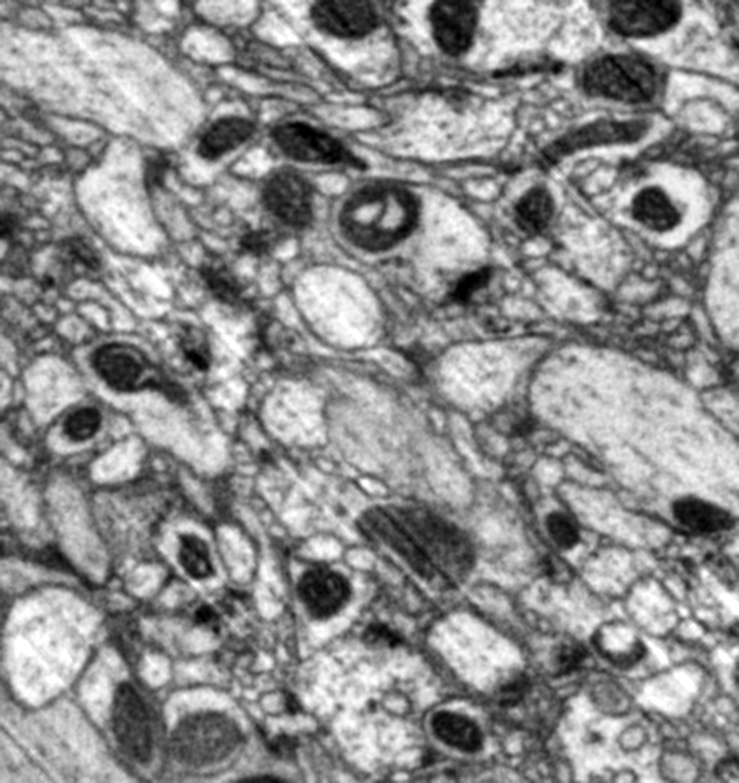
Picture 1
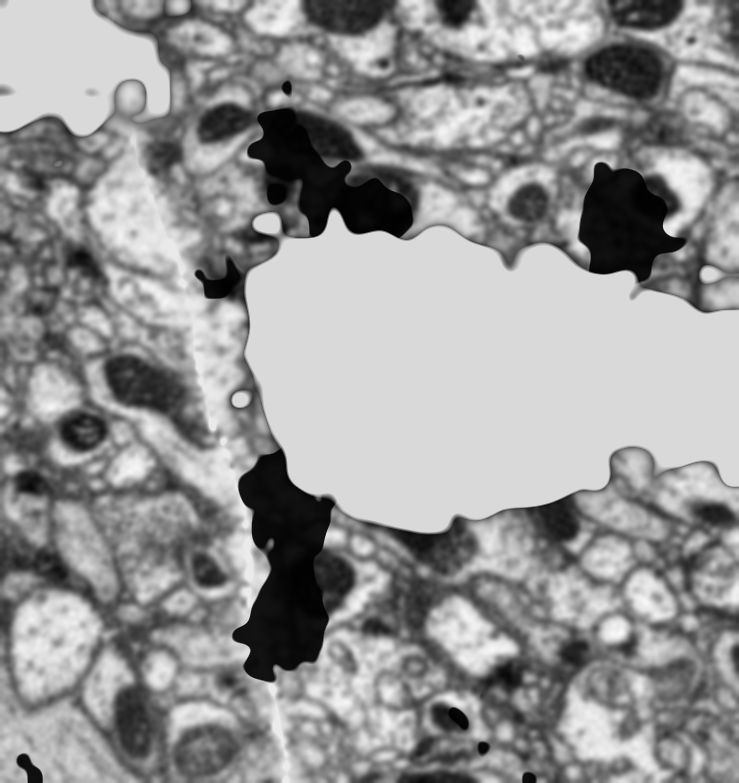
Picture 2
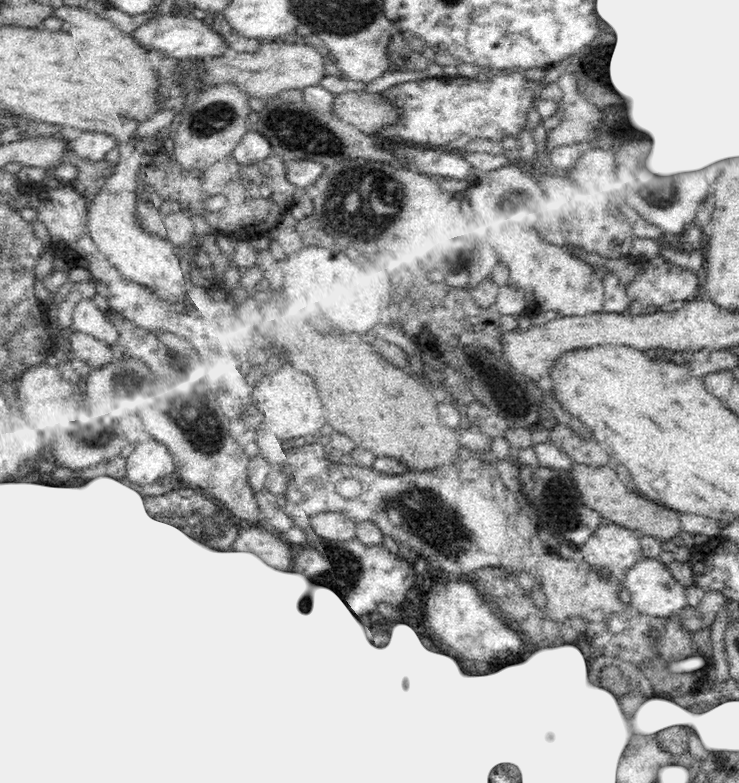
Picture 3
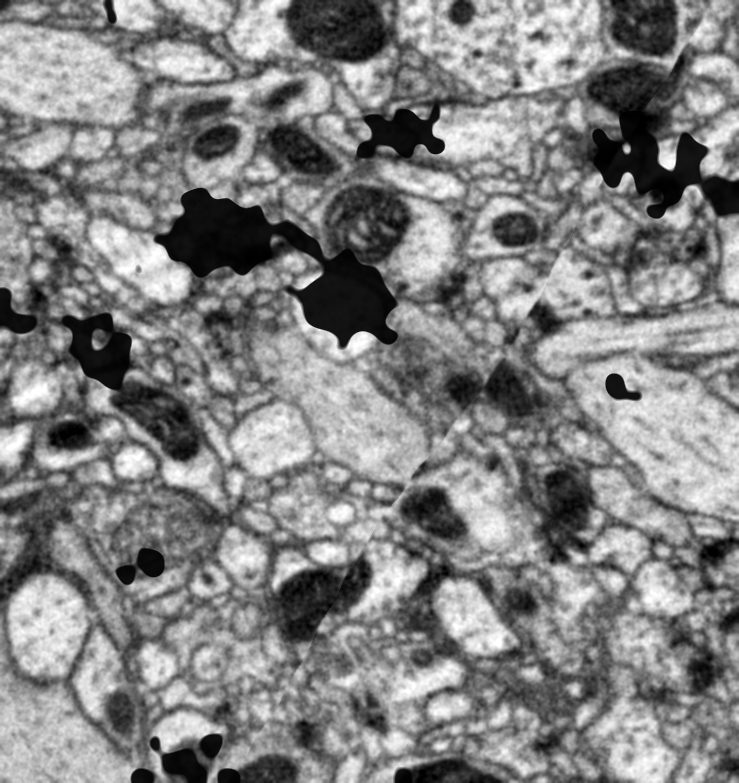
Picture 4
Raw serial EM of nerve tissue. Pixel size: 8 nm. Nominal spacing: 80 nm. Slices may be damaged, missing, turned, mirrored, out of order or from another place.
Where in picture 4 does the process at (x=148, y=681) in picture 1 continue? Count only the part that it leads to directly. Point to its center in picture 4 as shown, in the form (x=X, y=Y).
(x=158, y=666)

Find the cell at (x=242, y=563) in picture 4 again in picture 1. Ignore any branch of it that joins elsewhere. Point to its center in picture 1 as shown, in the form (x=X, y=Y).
(x=238, y=550)

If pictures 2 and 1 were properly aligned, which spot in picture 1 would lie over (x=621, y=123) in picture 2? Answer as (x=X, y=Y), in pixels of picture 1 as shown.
(x=623, y=132)

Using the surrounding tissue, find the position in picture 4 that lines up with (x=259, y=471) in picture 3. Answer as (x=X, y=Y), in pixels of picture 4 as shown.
(x=237, y=474)

